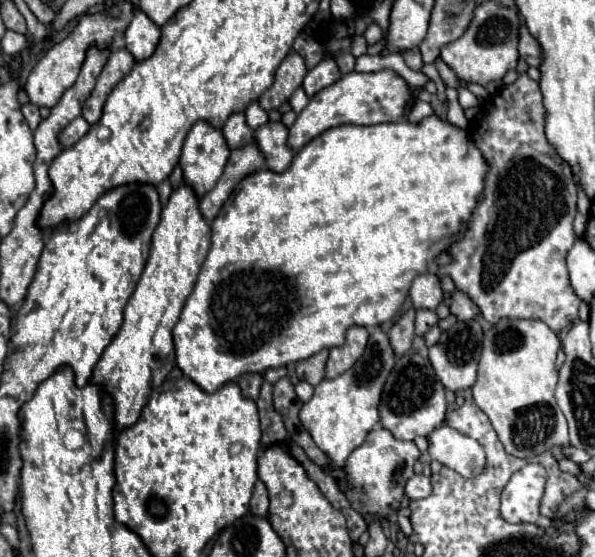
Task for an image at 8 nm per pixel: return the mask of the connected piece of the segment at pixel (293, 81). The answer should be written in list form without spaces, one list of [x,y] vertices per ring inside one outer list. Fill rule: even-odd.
[[[296,52],[288,54],[284,58],[284,62],[276,70],[274,84],[260,96],[258,104],[268,112],[268,110],[278,108],[280,104],[288,102],[288,98],[292,96],[292,92],[302,84],[306,72],[308,70],[306,70],[304,58],[300,54],[296,54]]]

